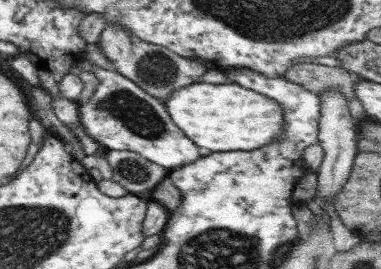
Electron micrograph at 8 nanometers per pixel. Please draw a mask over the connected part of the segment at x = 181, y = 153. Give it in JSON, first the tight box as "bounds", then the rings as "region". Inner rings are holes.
{"bounds":[78,66,206,170],"region":[[[94,66],[98,87],[87,101],[78,103],[78,107],[80,123],[95,142],[109,150],[140,153],[169,170],[178,170],[206,154],[173,123],[162,100],[149,95],[119,72]]]}

